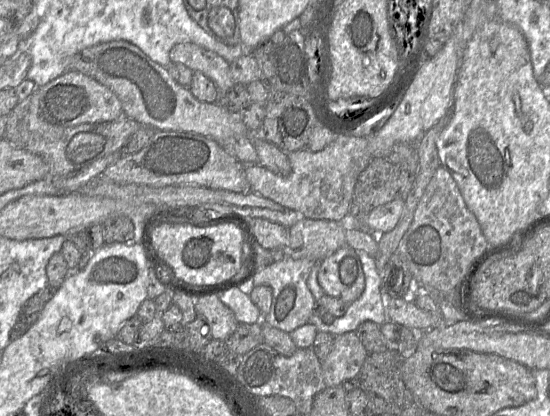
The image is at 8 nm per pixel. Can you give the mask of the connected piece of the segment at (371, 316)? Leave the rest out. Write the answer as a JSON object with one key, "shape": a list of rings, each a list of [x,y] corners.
{"shape":[[[363,250],[356,252],[365,276],[365,289],[357,300],[349,304],[345,314],[334,317],[330,325],[323,323],[315,309],[309,323],[315,325],[319,332],[335,336],[356,331],[363,322],[374,322],[380,327],[388,320],[385,310],[385,299],[388,294],[385,293],[384,287],[381,288],[381,274],[377,270],[374,257]]]}

